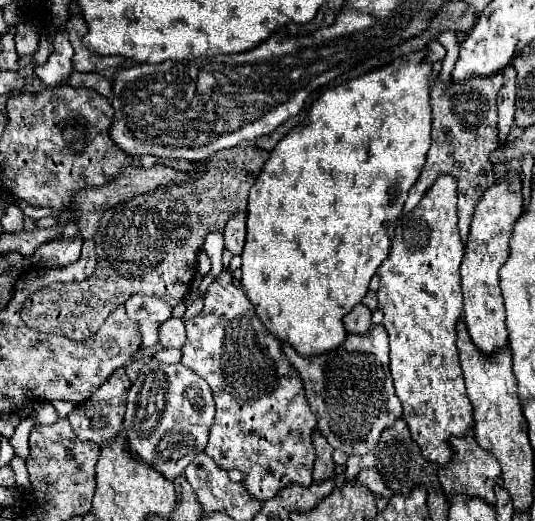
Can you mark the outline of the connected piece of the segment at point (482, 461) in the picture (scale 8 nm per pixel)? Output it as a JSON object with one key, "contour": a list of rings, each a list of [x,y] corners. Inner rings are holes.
{"contour":[[[472,431],[466,433],[464,437],[450,437],[450,447],[452,447],[452,459],[446,465],[442,465],[440,471],[438,471],[438,479],[442,483],[444,493],[448,497],[454,495],[454,493],[482,497],[484,501],[494,505],[494,501],[496,501],[494,485],[500,477],[500,463],[496,461],[496,457],[492,453],[486,453],[486,449],[482,449],[476,443]]]}

